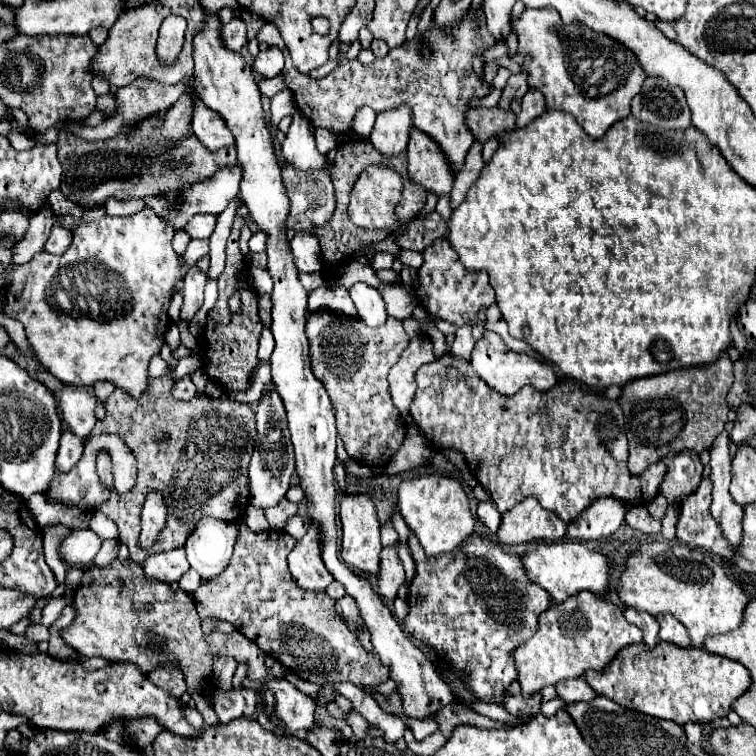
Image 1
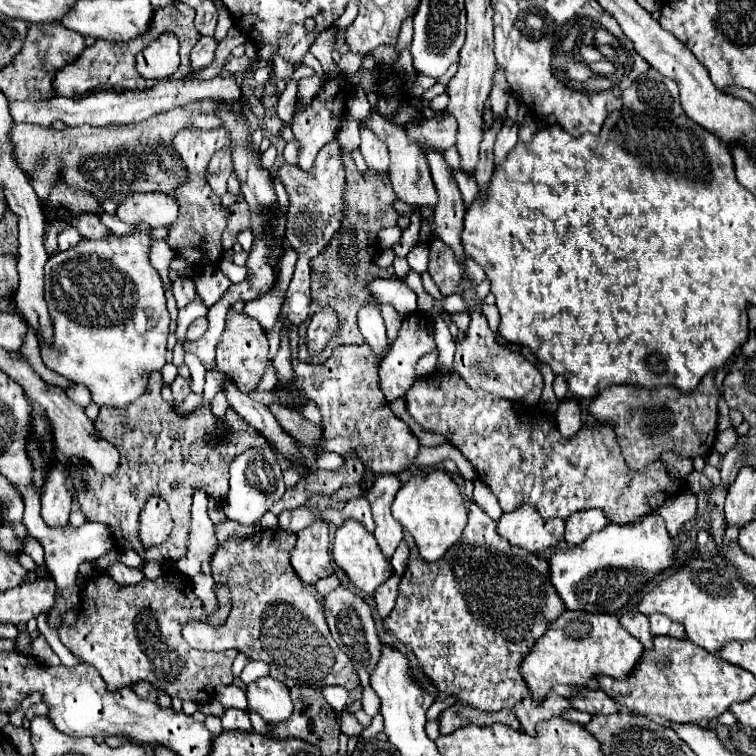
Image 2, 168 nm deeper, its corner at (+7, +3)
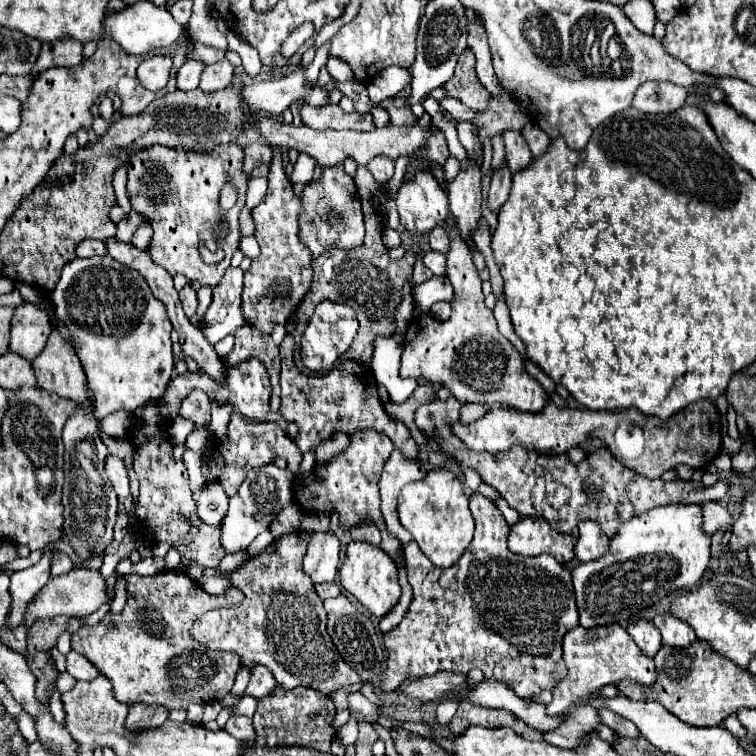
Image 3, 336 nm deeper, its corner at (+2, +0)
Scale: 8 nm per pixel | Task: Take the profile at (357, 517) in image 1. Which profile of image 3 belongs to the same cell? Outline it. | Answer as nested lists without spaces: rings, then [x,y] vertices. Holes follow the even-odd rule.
[[[353,540],[347,544],[345,562],[339,570],[339,582],[371,614],[375,614],[379,618],[385,616],[397,604],[397,598],[401,596],[401,586],[397,582],[397,564],[393,560],[389,560],[389,554],[385,554],[379,546],[369,544],[369,542]]]

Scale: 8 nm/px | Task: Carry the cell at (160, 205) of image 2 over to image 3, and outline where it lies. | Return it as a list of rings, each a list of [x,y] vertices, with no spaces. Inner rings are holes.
[[[131,210],[119,224],[117,224],[117,240],[121,242],[129,242],[131,236],[135,234],[135,230],[143,224],[149,224],[149,220],[141,214],[141,212],[135,212]]]

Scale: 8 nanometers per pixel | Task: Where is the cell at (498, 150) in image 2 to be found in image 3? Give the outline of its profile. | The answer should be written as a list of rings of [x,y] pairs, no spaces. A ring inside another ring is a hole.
[[[503,162],[493,172],[493,180],[491,180],[489,196],[487,196],[487,202],[493,212],[497,212],[503,206],[503,202],[509,198],[509,190],[511,190],[511,170],[509,170],[507,162]]]

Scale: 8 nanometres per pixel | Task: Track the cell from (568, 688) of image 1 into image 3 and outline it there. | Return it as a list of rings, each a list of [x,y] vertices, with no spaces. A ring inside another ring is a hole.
[[[607,708],[599,710],[599,718],[601,718],[601,724],[607,724],[611,730],[615,730],[617,734],[621,734],[625,738],[633,738],[633,736],[639,734],[639,730],[637,730],[637,726],[633,722],[629,722],[623,716],[617,716],[615,712],[611,712]]]

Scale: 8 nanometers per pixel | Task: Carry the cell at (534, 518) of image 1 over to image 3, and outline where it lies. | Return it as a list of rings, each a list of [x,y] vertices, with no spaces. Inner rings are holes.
[[[521,518],[515,526],[511,526],[507,546],[515,554],[523,556],[539,556],[549,554],[557,562],[567,564],[575,558],[573,546],[577,542],[577,532],[563,534],[553,530],[545,518]]]

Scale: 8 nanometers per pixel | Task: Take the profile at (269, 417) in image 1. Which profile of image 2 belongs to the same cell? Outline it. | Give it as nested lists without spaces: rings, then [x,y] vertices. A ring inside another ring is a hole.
[[[248,449],[230,463],[230,491],[224,501],[224,515],[240,525],[256,525],[262,515],[284,495],[286,487],[276,453],[270,449]]]

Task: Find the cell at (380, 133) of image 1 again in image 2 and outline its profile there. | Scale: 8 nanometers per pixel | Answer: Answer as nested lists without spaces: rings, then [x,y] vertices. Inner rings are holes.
[[[360,129],[362,135],[362,145],[360,145],[360,153],[368,163],[368,169],[374,171],[388,171],[388,147],[368,129]]]

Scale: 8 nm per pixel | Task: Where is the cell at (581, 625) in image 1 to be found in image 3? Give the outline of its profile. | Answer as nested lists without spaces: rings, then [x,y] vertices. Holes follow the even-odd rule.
[[[621,624],[595,626],[595,628],[575,626],[565,634],[561,646],[563,646],[563,662],[567,666],[567,674],[551,690],[553,700],[551,700],[551,704],[547,704],[549,716],[557,716],[557,714],[569,710],[573,704],[581,702],[583,696],[597,692],[605,684],[617,684],[617,682],[629,678],[639,684],[651,686],[657,680],[653,658],[645,656],[639,650],[639,646],[633,642],[633,638],[627,634],[627,630]]]

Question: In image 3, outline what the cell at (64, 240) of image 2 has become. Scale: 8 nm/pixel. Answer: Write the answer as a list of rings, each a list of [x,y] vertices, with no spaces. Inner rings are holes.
[[[85,240],[85,242],[79,242],[77,248],[75,248],[77,256],[81,258],[89,258],[89,256],[105,256],[107,250],[105,250],[105,244],[101,240]]]

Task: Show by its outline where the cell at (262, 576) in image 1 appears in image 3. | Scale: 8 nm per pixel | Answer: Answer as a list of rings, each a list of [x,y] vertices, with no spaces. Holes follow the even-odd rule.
[[[293,532],[269,544],[261,554],[249,558],[239,568],[223,570],[221,576],[229,578],[231,586],[245,592],[241,604],[225,610],[211,610],[199,616],[189,634],[195,642],[209,650],[239,654],[243,666],[267,666],[279,686],[293,690],[307,686],[333,694],[341,688],[361,684],[361,692],[375,702],[371,682],[363,680],[333,648],[327,634],[327,614],[321,598],[313,588],[311,578],[303,572],[301,560],[309,542],[307,532]],[[275,644],[275,648],[273,648]]]

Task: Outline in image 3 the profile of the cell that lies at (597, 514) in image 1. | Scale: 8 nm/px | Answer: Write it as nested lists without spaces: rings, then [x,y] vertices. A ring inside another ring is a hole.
[[[583,520],[579,522],[577,528],[579,528],[579,540],[575,544],[575,556],[581,562],[599,558],[607,550],[609,538],[603,534],[603,530],[593,520]]]

